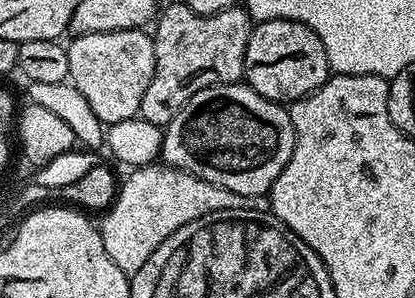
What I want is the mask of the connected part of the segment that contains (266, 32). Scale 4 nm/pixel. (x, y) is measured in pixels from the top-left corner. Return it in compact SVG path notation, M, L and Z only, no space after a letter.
M269 19L263 23L255 22L250 29L244 65L246 66L244 79L250 84L252 90L268 97L273 103L283 105L289 105L311 95L313 91L320 89L320 85L324 85L332 74L320 37L316 37L316 33L308 29L308 25L291 19Z

